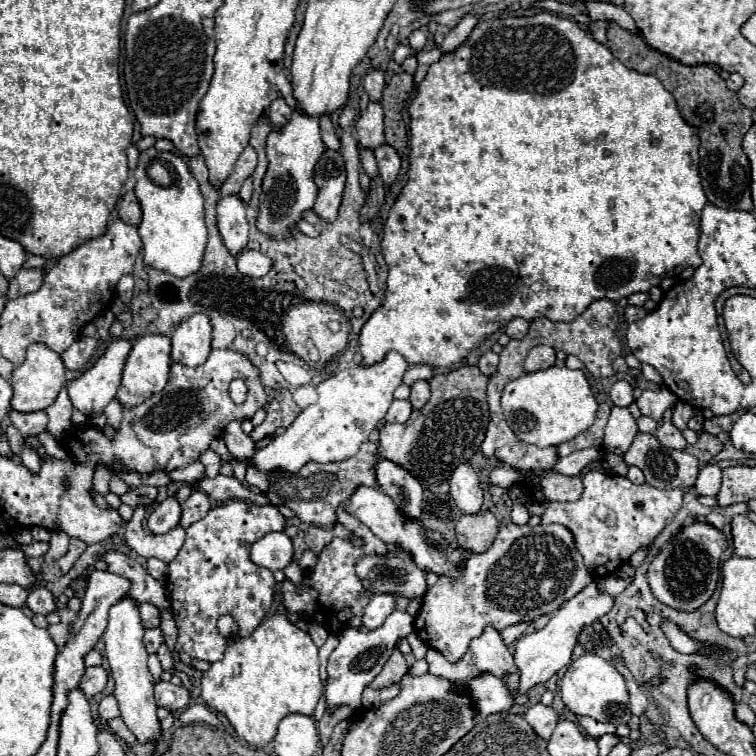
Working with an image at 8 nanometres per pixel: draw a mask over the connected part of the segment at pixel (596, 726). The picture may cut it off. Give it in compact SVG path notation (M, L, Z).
M580 716L578 722L580 722L580 726L582 726L592 738L600 738L600 736L612 734L612 732L616 730L610 722L608 722L608 724L602 724L602 722L598 722L598 720L594 720L594 718L588 718L588 716Z

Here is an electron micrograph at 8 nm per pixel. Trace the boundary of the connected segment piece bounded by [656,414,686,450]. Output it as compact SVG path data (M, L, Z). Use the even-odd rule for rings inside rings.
M666 414L666 418L664 418L664 424L658 426L656 438L658 438L658 442L660 442L662 446L666 446L666 448L672 448L672 450L684 450L684 448L686 448L686 440L684 440L682 432L670 422L670 416L668 416L668 414Z

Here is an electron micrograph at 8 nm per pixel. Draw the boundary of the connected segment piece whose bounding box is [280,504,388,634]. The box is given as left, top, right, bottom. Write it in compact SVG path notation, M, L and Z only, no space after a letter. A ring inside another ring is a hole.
M340 504L336 514L338 514L340 524L344 524L356 536L362 536L366 540L366 546L364 548L354 548L354 546L348 546L348 544L344 546L344 540L332 538L332 542L326 544L324 550L318 554L318 562L316 562L314 570L304 574L300 588L296 588L290 580L284 580L282 588L280 588L282 590L282 604L290 614L298 614L306 622L318 624L318 626L326 628L332 634L342 632L346 628L346 624L350 622L350 618L362 616L366 604L374 596L370 590L366 590L362 586L362 580L354 572L354 566L356 566L358 558L368 556L368 554L376 556L376 554L386 554L388 552L388 546L384 542L380 542L380 538L376 538L372 534L372 530L366 530L366 526L356 516L346 512L346 504Z

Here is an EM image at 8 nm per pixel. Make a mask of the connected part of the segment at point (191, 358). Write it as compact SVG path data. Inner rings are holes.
M194 314L178 324L172 334L172 360L184 366L200 366L210 354L212 326L206 314Z

